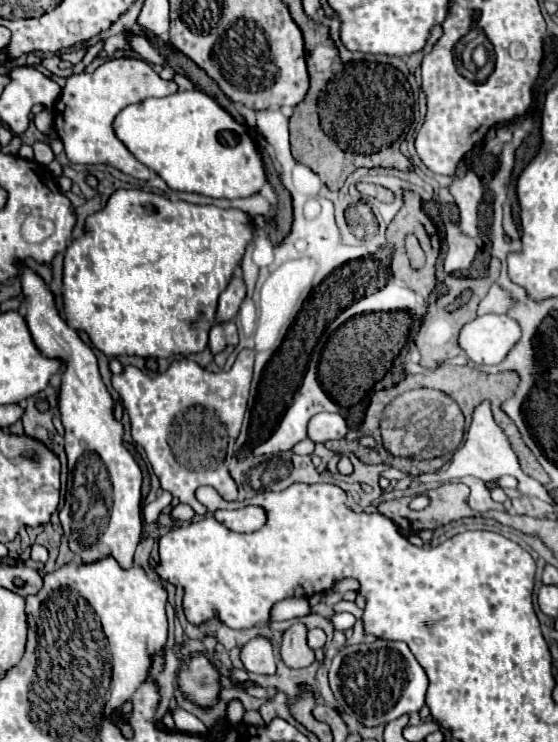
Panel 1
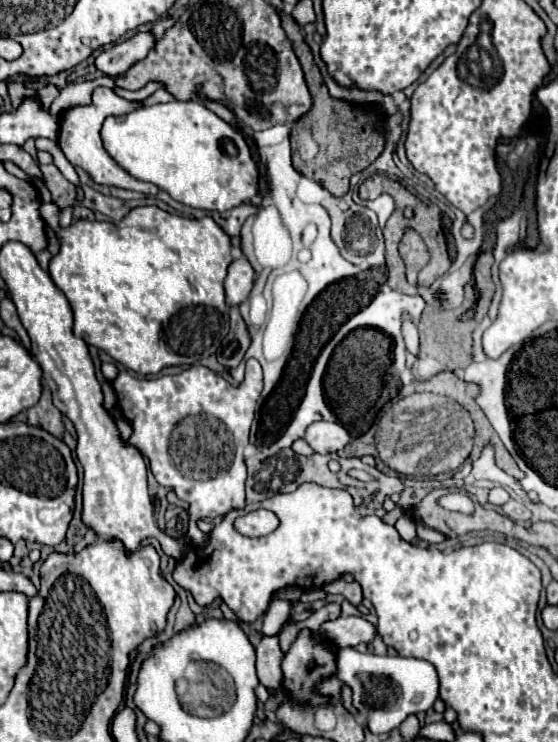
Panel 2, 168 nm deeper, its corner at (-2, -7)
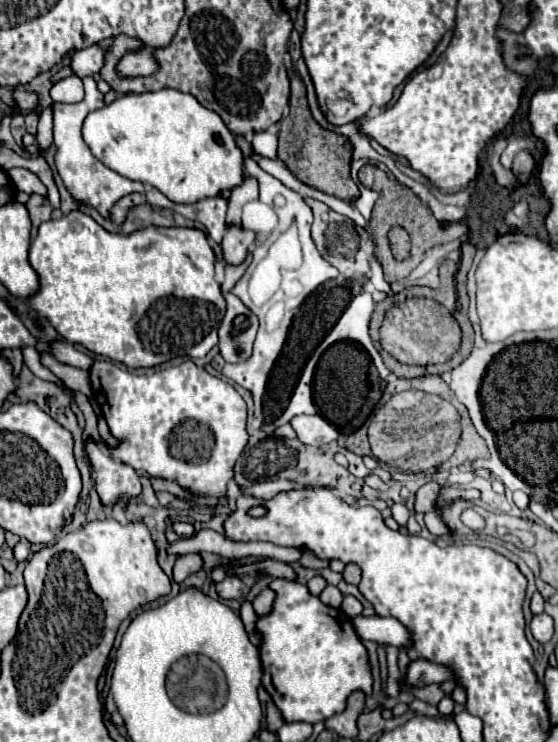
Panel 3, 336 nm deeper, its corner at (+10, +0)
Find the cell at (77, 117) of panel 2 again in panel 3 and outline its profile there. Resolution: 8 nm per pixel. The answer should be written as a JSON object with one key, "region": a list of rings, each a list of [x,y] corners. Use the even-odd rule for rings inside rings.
{"region":[[[84,78],[84,90],[86,96],[82,102],[78,104],[52,104],[52,114],[54,114],[54,164],[56,170],[66,186],[66,190],[70,192],[70,196],[78,202],[78,204],[88,204],[94,210],[98,210],[100,216],[104,216],[106,220],[110,218],[110,208],[124,196],[132,194],[132,192],[144,192],[144,184],[142,182],[134,182],[128,180],[120,174],[116,174],[114,170],[106,168],[102,162],[98,162],[94,158],[94,154],[90,152],[90,148],[86,146],[86,142],[82,140],[82,122],[86,118],[88,112],[98,110],[104,106],[104,96],[98,92],[96,82],[92,78]]]}

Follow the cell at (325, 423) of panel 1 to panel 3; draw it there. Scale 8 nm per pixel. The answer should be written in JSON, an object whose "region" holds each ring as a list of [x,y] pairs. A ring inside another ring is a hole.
{"region":[[[300,414],[290,420],[292,428],[298,434],[298,440],[310,446],[324,446],[330,444],[332,440],[338,440],[338,430],[330,426],[322,416],[308,416]]]}

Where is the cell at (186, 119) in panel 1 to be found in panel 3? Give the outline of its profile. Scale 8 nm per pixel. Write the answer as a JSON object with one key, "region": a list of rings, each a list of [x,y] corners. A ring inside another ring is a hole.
{"region":[[[158,90],[146,94],[124,94],[114,102],[94,110],[86,116],[82,136],[92,154],[110,170],[124,178],[138,180],[158,188],[172,202],[194,204],[204,198],[218,196],[224,188],[234,188],[244,182],[242,150],[234,142],[234,134],[224,126],[222,118],[198,104],[192,94],[180,90]]]}

